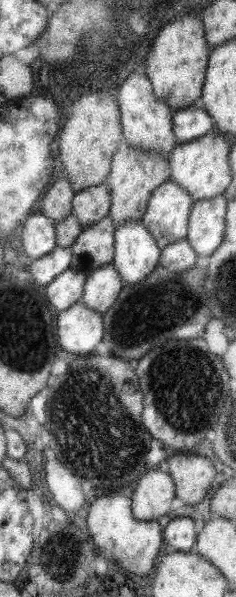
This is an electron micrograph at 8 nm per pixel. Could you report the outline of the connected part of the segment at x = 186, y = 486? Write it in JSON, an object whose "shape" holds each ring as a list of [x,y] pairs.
{"shape":[[[177,452],[167,462],[167,474],[174,478],[175,498],[184,504],[194,505],[203,500],[215,476],[215,468],[209,458]]]}

